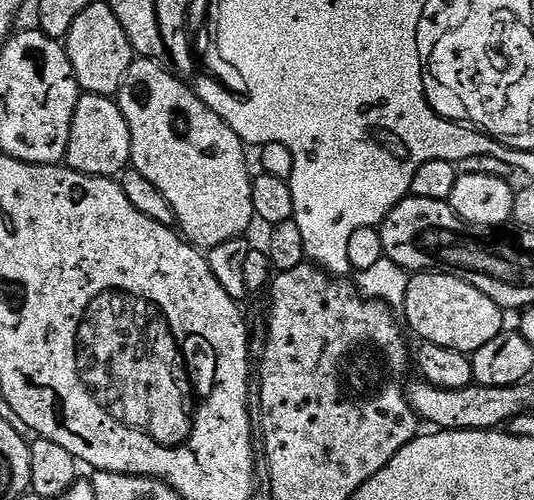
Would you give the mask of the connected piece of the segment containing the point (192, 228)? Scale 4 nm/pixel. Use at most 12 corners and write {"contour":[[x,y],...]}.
{"contour":[[171,69],[120,85],[131,169],[211,248],[256,213],[245,143]]}

